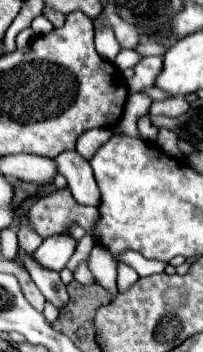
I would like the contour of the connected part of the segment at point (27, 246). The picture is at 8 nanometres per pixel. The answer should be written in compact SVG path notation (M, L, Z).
M27 216L21 218L21 226L17 230L17 236L19 236L19 248L25 252L25 254L31 254L35 252L35 248L43 242L41 236L35 236L35 232L31 232L27 226Z

